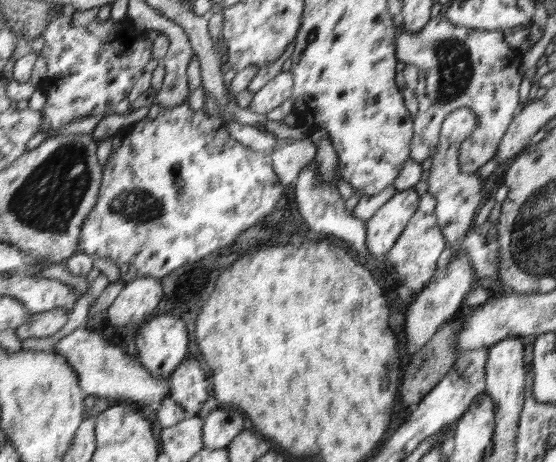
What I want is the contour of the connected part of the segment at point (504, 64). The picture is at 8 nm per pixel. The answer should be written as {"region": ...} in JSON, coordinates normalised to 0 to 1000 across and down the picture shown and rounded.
{"region":[[[799,35],[779,37],[757,67],[746,71],[719,56],[712,119],[725,143],[741,139],[754,147],[752,177],[745,190],[754,229],[736,342],[755,355],[768,342],[779,342],[797,266],[806,247],[827,234],[849,238],[860,255],[856,279],[827,314],[827,370],[856,374],[890,338],[899,303],[932,247],[935,130],[923,106],[901,67],[847,63],[809,48]]]}

